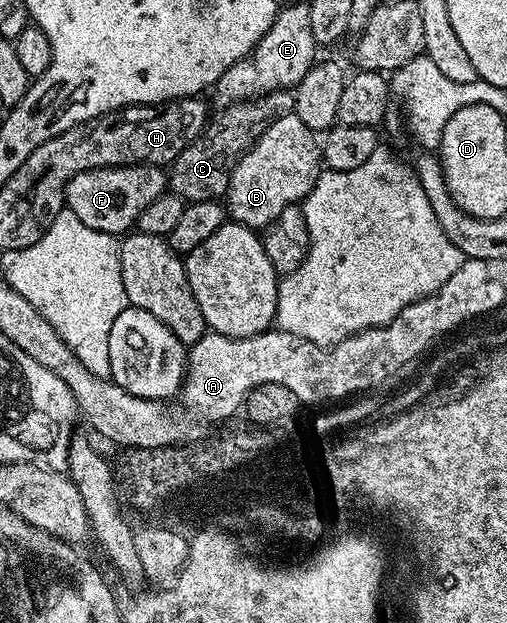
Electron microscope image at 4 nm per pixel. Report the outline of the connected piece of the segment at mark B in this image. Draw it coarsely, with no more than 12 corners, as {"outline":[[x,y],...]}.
{"outline":[[286,114],[241,153],[227,193],[234,224],[264,229],[300,205],[323,144]]}

